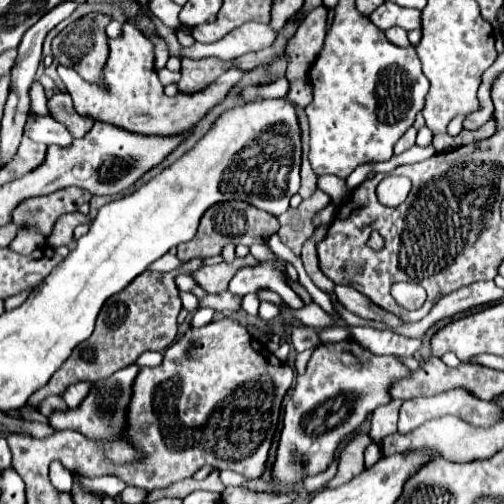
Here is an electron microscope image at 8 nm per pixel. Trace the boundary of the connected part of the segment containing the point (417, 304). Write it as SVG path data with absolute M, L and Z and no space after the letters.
M397 282L397 284L393 284L391 294L397 300L397 304L407 310L419 310L425 302L425 290L419 284Z

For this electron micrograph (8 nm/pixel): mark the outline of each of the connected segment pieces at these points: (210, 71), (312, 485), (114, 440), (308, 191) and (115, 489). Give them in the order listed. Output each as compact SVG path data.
M183 58L181 60L181 80L179 92L197 92L215 82L223 72L227 72L231 66L239 66L237 60L227 60L219 62L219 58L203 58L203 60L191 60Z
M333 458L331 466L327 466L327 470L325 470L325 472L315 474L315 476L311 476L311 478L307 478L307 480L303 482L303 484L305 484L305 488L307 488L307 492L315 494L319 488L323 488L323 484L325 484L327 480L331 480L331 478L335 476L335 472L337 472L337 458Z
M135 364L111 374L109 378L103 378L99 382L95 382L95 386L91 388L89 396L75 408L75 410L67 410L67 412L55 412L49 416L49 424L57 430L63 430L63 428L71 428L71 430L77 430L89 438L95 438L95 440L103 440L105 448L107 448L107 456L117 462L117 464L123 464L123 462L131 462L133 458L137 458L135 450L121 440L121 432L123 432L123 426L125 426L125 410L127 410L127 404L129 404L129 398L131 398L131 384L137 376L139 368Z
M303 158L303 164L301 164L301 188L299 188L299 194L303 198L309 198L317 188L317 176L313 170L311 170L311 164L307 158Z
M101 476L101 478L83 478L81 484L97 494L109 494L109 496L119 496L121 490L127 486L119 476Z

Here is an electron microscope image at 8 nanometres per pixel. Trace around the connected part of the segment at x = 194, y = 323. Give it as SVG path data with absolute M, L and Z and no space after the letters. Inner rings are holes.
M201 308L201 310L197 310L197 312L193 314L193 318L191 318L191 322L189 322L189 328L201 328L201 326L209 324L209 322L213 320L213 316L215 316L215 310L211 310L211 308Z

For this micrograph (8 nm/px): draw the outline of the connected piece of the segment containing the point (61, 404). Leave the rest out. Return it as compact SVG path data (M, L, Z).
M50 396L47 397L41 404L39 404L38 410L44 416L49 416L55 410L67 410L66 403L59 396Z

